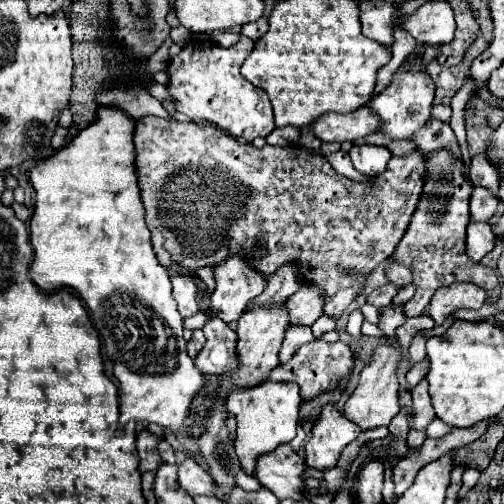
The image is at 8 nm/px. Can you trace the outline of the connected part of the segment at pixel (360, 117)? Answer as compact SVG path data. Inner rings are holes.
M369 106L359 108L351 114L327 114L315 120L311 126L315 136L323 142L353 142L361 136L373 134L379 130L379 118L371 112Z

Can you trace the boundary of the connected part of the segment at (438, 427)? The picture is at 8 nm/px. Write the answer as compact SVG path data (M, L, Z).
M435 418L431 424L426 428L426 435L428 438L440 438L449 433L453 427L445 424L439 418Z

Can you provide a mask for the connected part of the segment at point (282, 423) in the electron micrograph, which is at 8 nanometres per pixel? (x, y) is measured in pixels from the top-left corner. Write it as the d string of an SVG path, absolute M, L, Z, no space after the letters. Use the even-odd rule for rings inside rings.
M265 382L257 388L235 390L227 400L227 410L233 414L237 422L237 438L235 450L241 460L241 468L245 474L253 476L257 458L273 452L277 446L287 444L295 438L295 428L299 422L299 386L297 384L279 384L279 382Z

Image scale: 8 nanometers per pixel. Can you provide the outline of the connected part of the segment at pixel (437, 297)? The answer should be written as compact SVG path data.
M451 284L447 288L439 288L429 304L429 316L435 320L435 324L443 324L449 314L453 314L459 308L479 310L485 304L485 290L475 284Z

